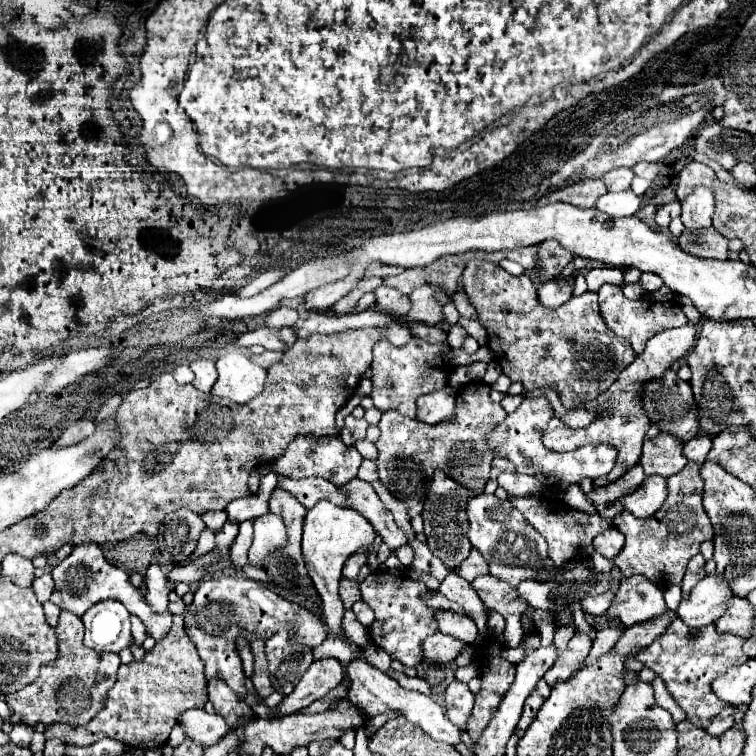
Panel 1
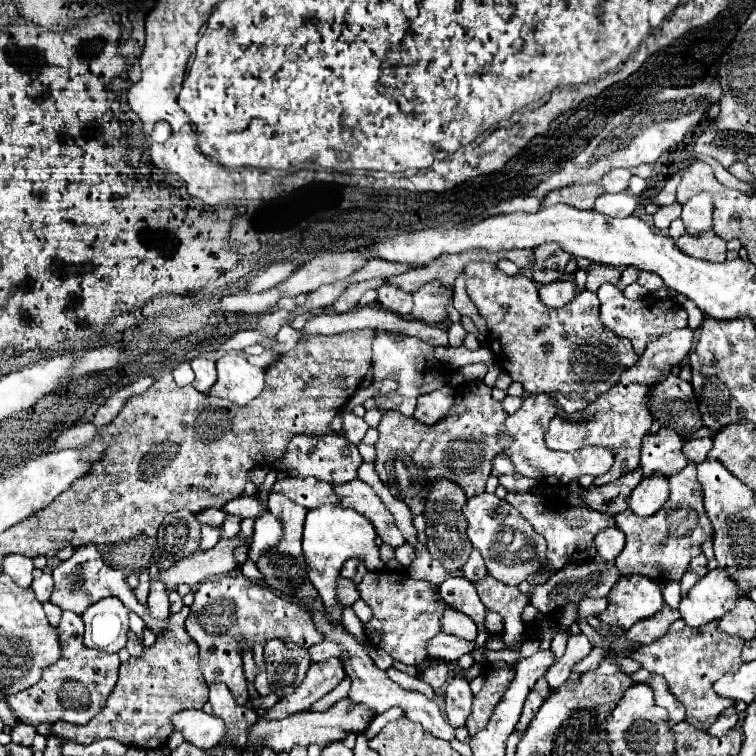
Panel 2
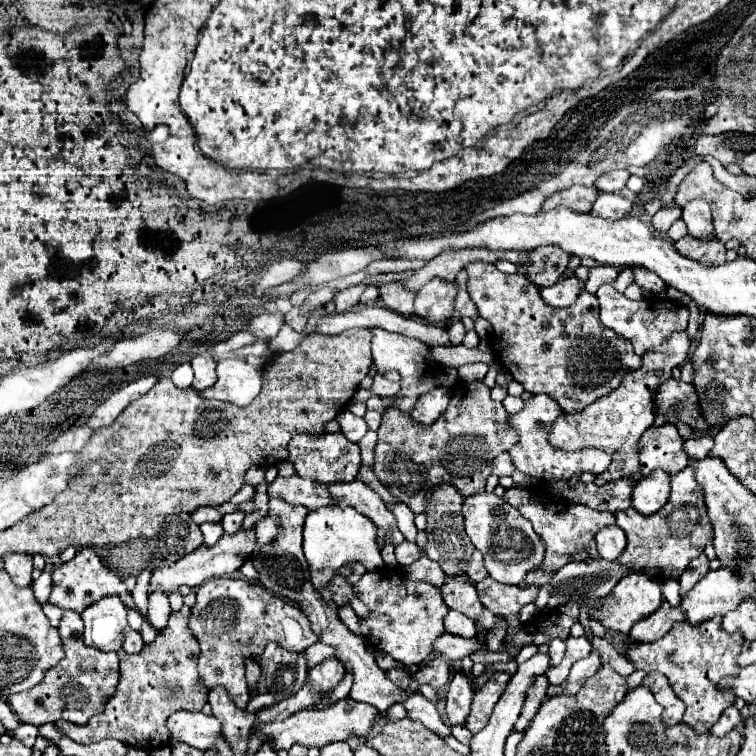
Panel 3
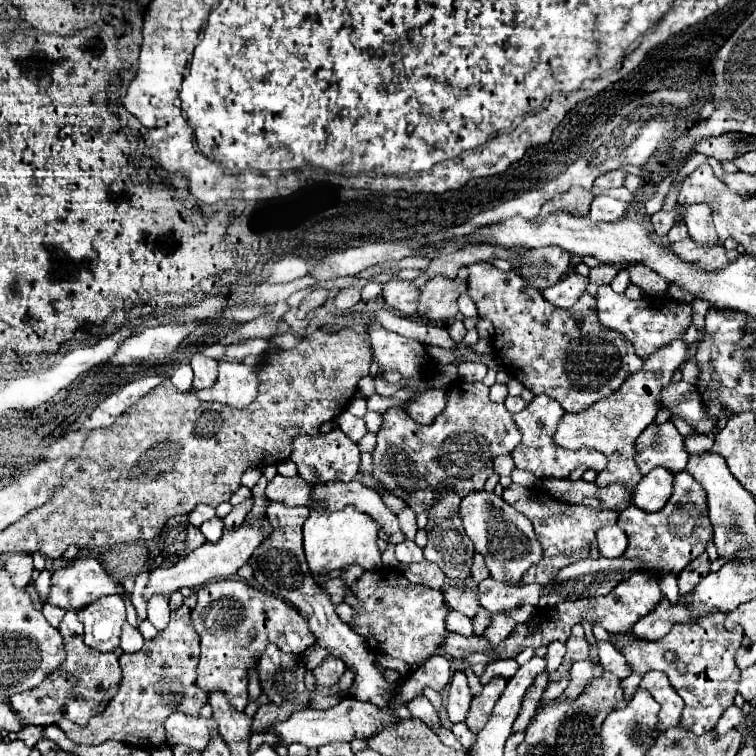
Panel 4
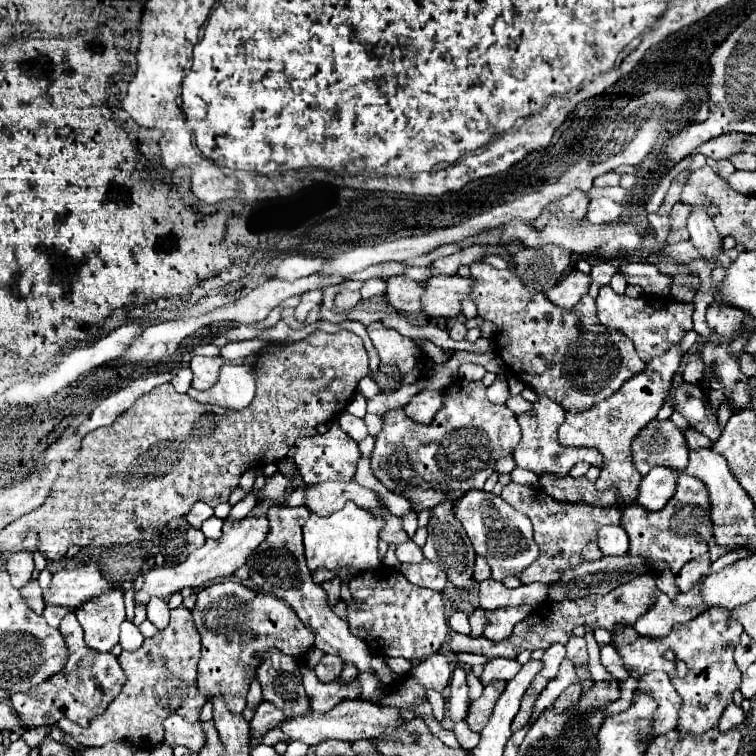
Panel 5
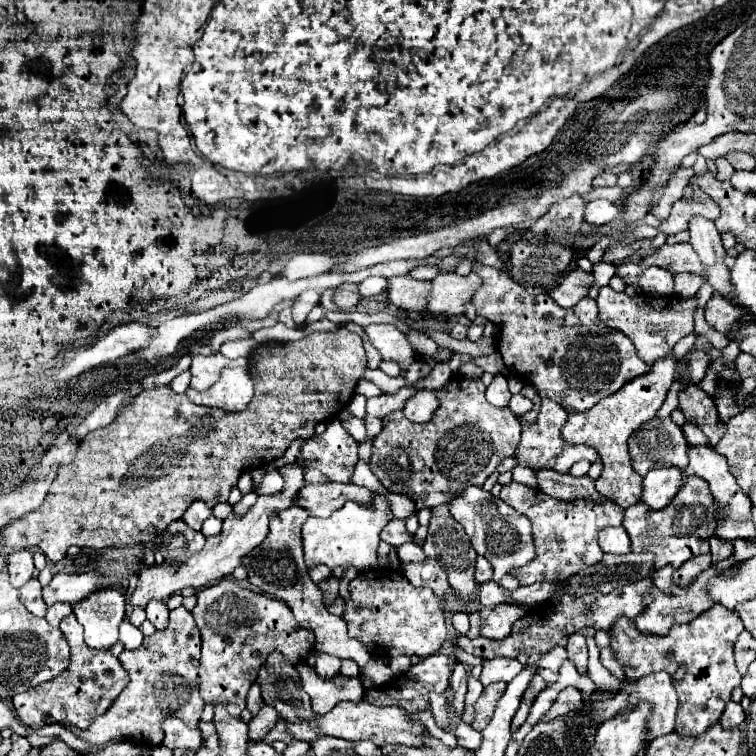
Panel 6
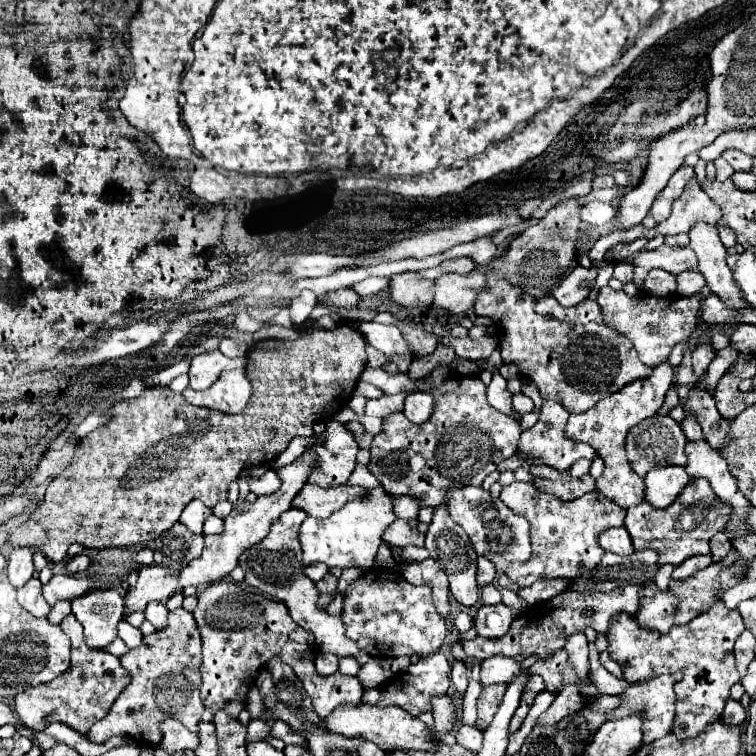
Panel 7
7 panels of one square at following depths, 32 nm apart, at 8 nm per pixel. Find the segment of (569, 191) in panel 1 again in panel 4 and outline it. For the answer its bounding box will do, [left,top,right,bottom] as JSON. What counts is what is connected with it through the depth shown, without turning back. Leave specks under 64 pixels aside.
[546,188,592,216]

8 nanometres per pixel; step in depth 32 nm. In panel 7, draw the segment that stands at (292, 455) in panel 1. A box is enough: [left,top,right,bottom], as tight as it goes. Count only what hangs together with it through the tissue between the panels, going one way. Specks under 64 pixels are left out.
[308,420,358,488]

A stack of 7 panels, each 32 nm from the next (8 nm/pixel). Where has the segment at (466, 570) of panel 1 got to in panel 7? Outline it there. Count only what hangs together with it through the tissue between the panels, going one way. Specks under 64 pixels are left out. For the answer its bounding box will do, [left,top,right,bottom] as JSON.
[478,556,496,588]

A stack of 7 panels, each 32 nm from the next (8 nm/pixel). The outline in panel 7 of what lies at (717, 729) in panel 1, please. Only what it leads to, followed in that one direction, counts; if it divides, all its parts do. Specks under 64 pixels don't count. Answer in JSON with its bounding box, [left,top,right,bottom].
[722,698,746,724]

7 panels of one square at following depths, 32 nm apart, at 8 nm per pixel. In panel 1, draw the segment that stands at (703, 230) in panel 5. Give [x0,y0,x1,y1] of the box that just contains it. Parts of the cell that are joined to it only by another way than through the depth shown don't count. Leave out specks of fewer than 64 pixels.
[682,186,714,230]

